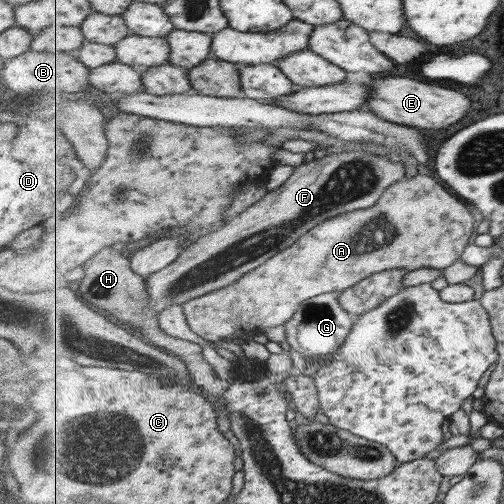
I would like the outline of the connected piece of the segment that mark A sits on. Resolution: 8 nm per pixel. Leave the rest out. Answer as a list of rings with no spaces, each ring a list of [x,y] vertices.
[[[421,174],[421,176],[414,176],[408,179],[404,178],[403,180],[395,183],[395,186],[389,187],[388,190],[381,195],[381,198],[377,201],[375,206],[345,212],[345,214],[341,214],[341,216],[335,216],[335,218],[329,218],[329,220],[321,222],[319,226],[313,228],[313,232],[309,232],[309,234],[307,234],[307,238],[303,236],[303,238],[301,238],[295,246],[291,246],[287,252],[281,252],[279,256],[275,256],[275,258],[273,258],[273,264],[263,264],[263,266],[259,266],[257,270],[249,272],[249,276],[245,276],[245,280],[239,280],[239,282],[237,282],[237,286],[233,286],[233,288],[225,288],[225,290],[221,290],[221,292],[211,292],[209,296],[203,295],[183,303],[184,313],[191,330],[209,342],[217,342],[229,337],[253,340],[253,334],[263,334],[263,332],[265,332],[265,329],[263,328],[279,325],[287,326],[289,319],[292,319],[293,315],[300,310],[301,303],[319,296],[319,294],[335,291],[343,292],[344,290],[349,289],[349,287],[353,287],[355,284],[360,283],[361,280],[369,278],[371,275],[387,270],[393,270],[393,268],[407,268],[407,270],[437,268],[437,270],[444,270],[445,268],[452,267],[457,260],[462,258],[465,249],[467,249],[469,242],[471,242],[471,236],[473,236],[474,230],[475,220],[473,220],[473,216],[471,215],[469,203],[465,202],[460,196],[452,192],[438,176]]]

